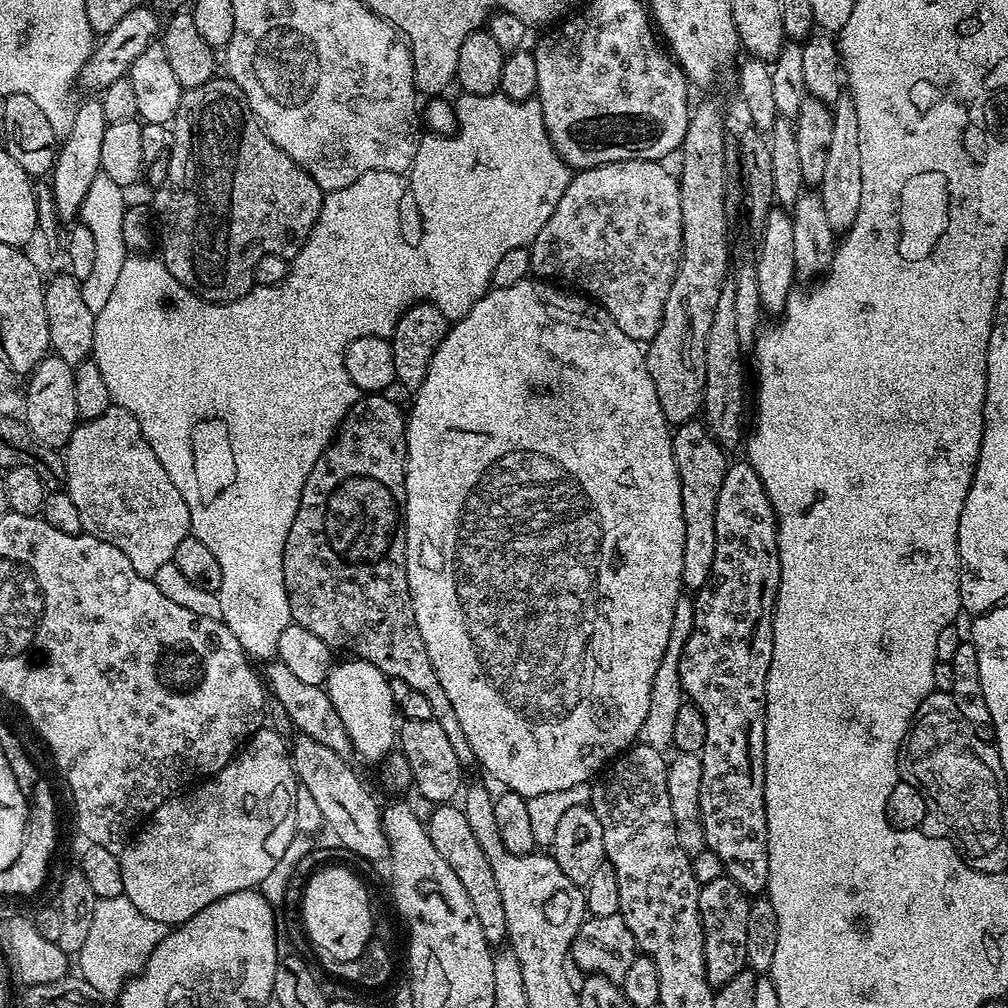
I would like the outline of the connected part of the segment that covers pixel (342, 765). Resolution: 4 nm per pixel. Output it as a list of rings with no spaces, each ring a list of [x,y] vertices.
[[[297,735],[290,744],[292,753],[292,769],[296,771],[299,787],[310,790],[318,810],[322,810],[322,818],[327,831],[336,835],[336,840],[344,848],[349,848],[356,856],[364,860],[380,860],[389,855],[388,835],[384,833],[382,812],[376,809],[376,800],[368,793],[360,776],[344,761],[339,752],[322,746],[322,742],[314,742],[314,738]]]

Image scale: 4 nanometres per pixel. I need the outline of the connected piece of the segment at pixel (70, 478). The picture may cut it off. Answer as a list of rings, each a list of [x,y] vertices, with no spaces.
[[[113,406],[98,414],[98,418],[77,423],[62,455],[66,466],[66,490],[70,498],[74,498],[74,507],[78,509],[78,518],[82,518],[87,535],[118,546],[118,550],[130,558],[130,566],[149,578],[161,566],[172,563],[178,542],[190,534],[190,510],[182,494],[178,494],[178,486],[170,482],[170,474],[162,470],[162,462],[158,462],[154,450],[150,450],[150,442],[146,442],[138,418],[134,418],[130,410]]]

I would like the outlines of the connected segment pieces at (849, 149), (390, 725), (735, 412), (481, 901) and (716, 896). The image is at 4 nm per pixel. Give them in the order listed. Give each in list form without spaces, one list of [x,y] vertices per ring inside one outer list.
[[[847,94],[840,95],[836,103],[831,105],[831,109],[834,131],[830,138],[826,167],[818,191],[833,233],[843,234],[852,228],[854,218],[858,216],[858,206],[862,204],[862,154],[858,147],[858,140],[852,136],[852,125],[850,126],[850,118],[857,119],[859,109],[857,101]]]
[[[355,658],[344,659],[348,660],[342,661],[341,664],[340,661],[333,663],[332,669],[328,672],[326,681],[328,697],[334,710],[338,712],[338,718],[342,720],[342,726],[348,732],[351,751],[353,753],[356,751],[364,760],[383,761],[388,753],[393,751],[394,741],[398,736],[398,706],[390,694],[389,677],[384,676],[382,670],[378,670],[378,666],[370,662]]]
[[[726,282],[718,294],[718,306],[714,306],[714,319],[706,333],[706,382],[702,419],[712,437],[725,450],[741,447],[742,414],[744,412],[744,368],[740,362],[742,349],[738,342],[738,325],[734,315],[734,283]]]
[[[455,803],[437,804],[431,809],[432,813],[426,816],[426,827],[430,842],[434,842],[434,850],[450,862],[450,870],[462,882],[466,889],[466,898],[470,898],[470,906],[474,906],[474,914],[482,926],[482,934],[486,936],[489,946],[500,946],[505,943],[508,931],[506,930],[506,910],[502,907],[502,893],[498,891],[498,882],[494,878],[494,870],[490,862],[486,862],[486,854],[482,854],[482,846],[478,846],[478,838],[474,838],[474,830],[470,830],[470,822],[466,822],[463,807]]]
[[[722,875],[712,882],[700,885],[698,894],[698,914],[702,918],[704,953],[706,954],[706,974],[713,989],[722,987],[734,974],[748,968],[746,954],[746,925],[750,918],[752,900],[748,893],[728,876]]]

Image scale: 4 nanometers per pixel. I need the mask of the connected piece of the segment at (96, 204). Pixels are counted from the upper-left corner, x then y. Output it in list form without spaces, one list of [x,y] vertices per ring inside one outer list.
[[[101,174],[94,178],[94,182],[90,182],[90,190],[80,207],[79,223],[86,225],[94,238],[94,266],[90,274],[86,274],[86,278],[80,281],[82,299],[86,301],[86,307],[91,312],[101,312],[106,306],[110,293],[114,291],[114,285],[118,283],[122,262],[126,262],[130,254],[122,238],[122,218],[126,207],[124,196],[125,189],[119,188],[114,182],[110,182],[110,178]]]

